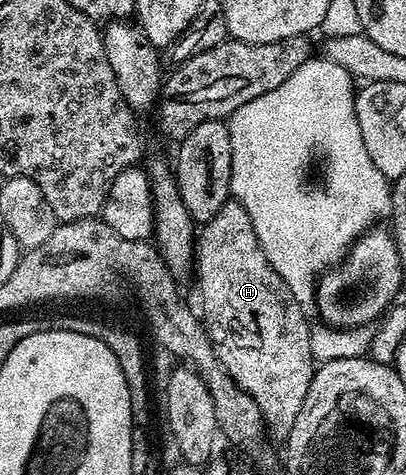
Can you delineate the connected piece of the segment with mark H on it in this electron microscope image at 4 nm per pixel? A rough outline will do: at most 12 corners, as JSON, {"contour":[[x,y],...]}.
{"contour":[[238,202],[196,238],[220,364],[285,440],[312,322]]}

